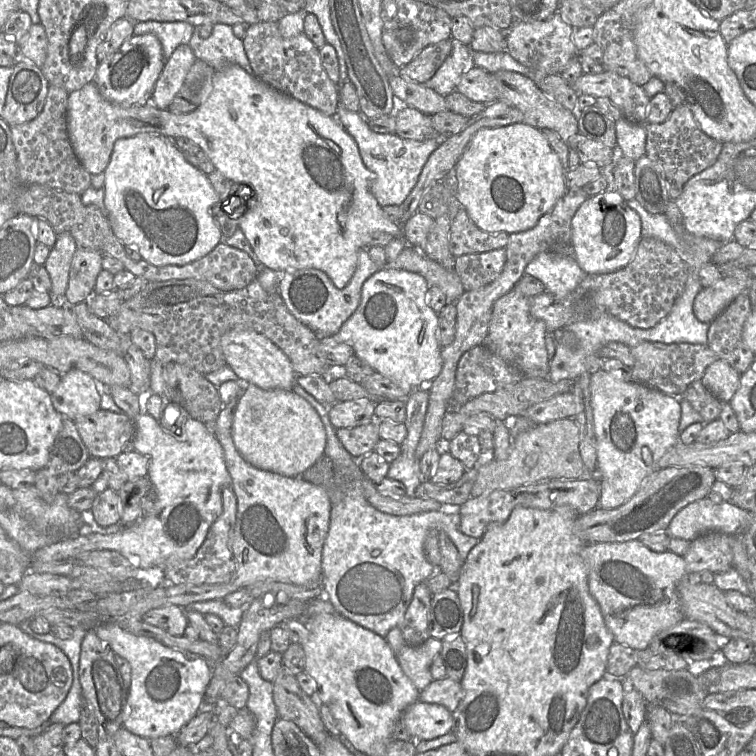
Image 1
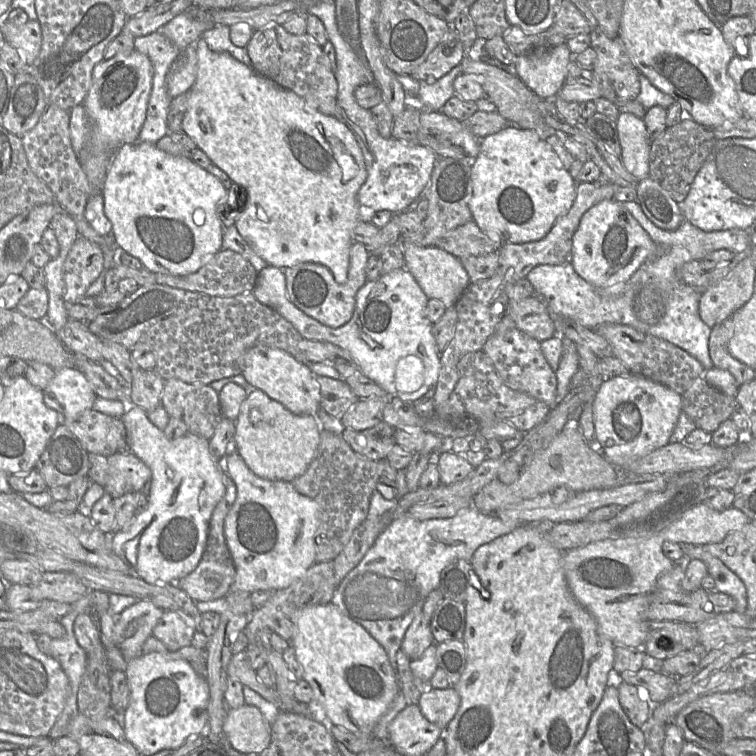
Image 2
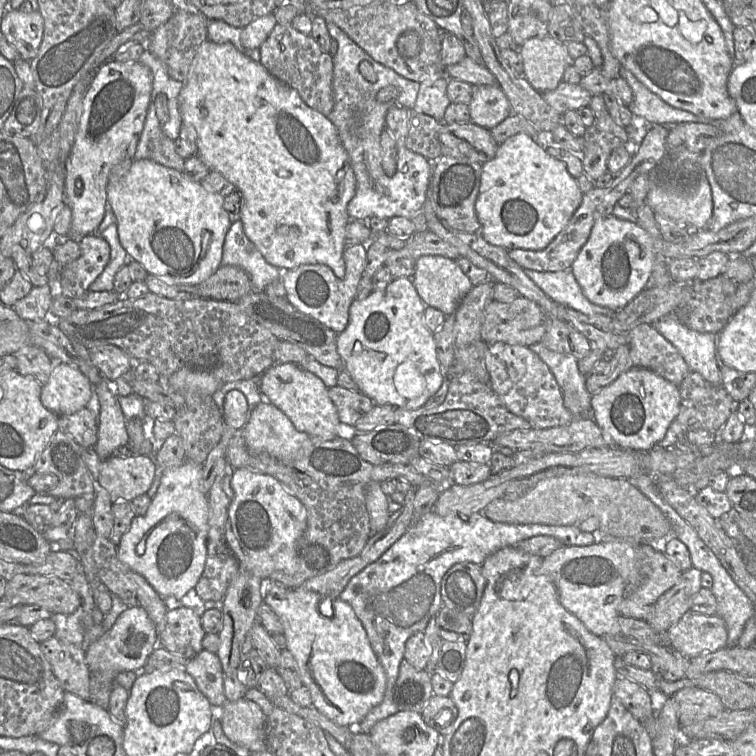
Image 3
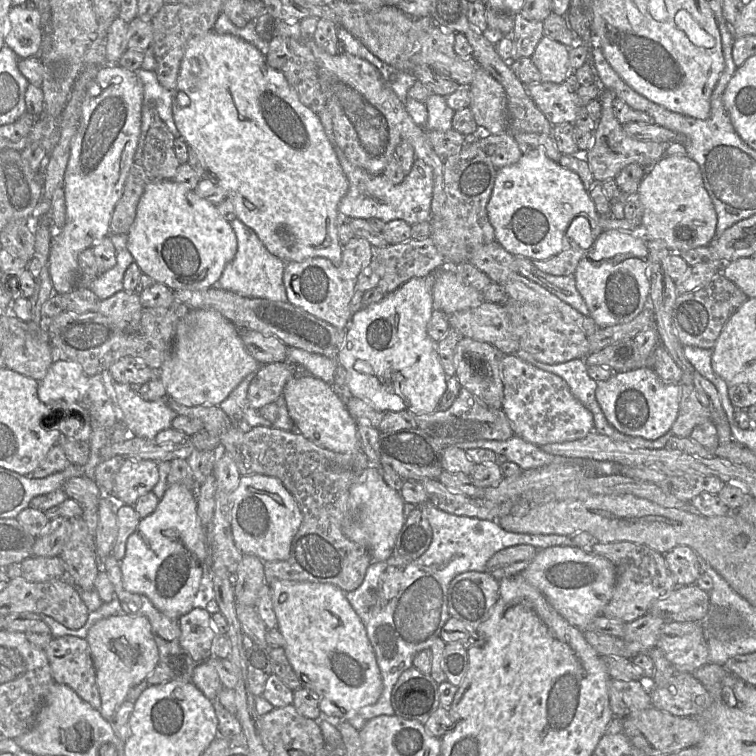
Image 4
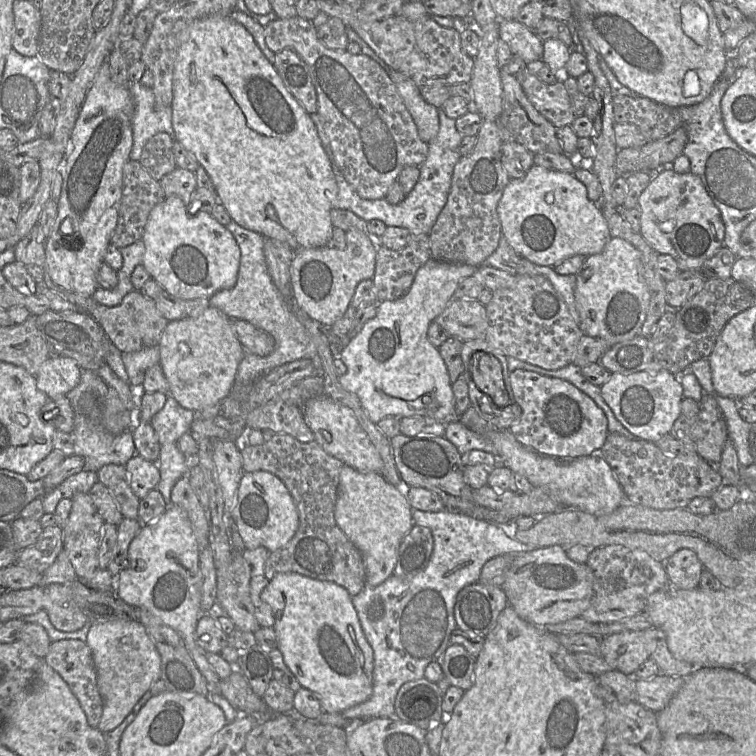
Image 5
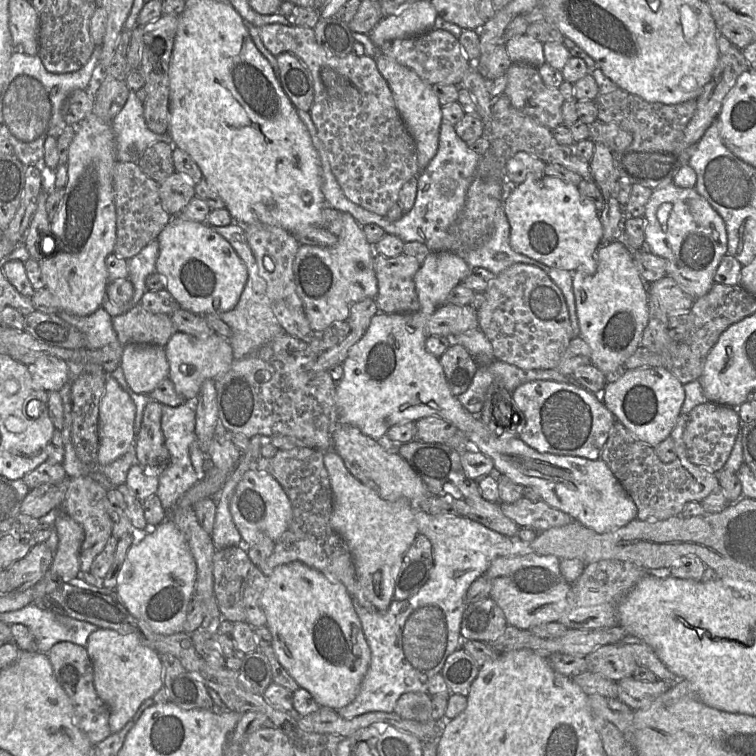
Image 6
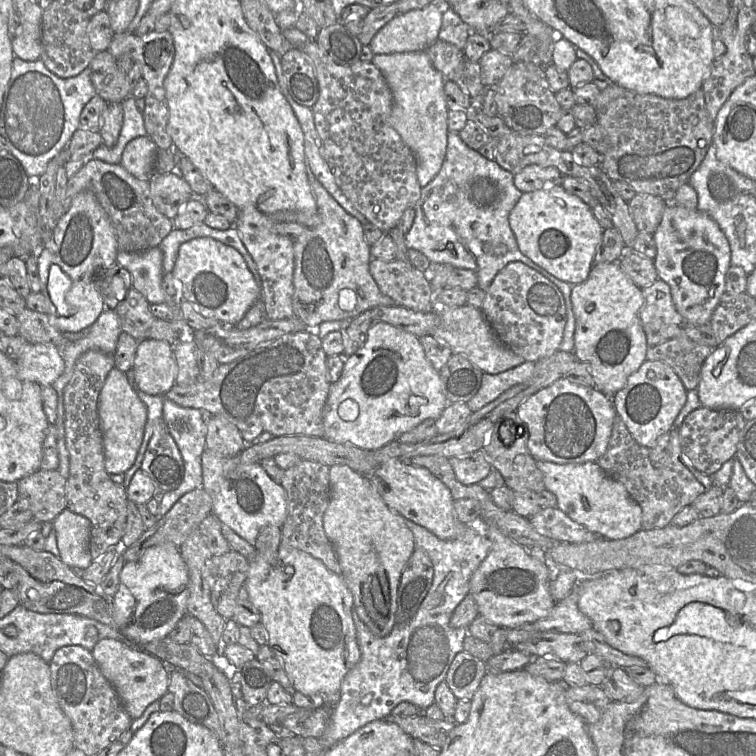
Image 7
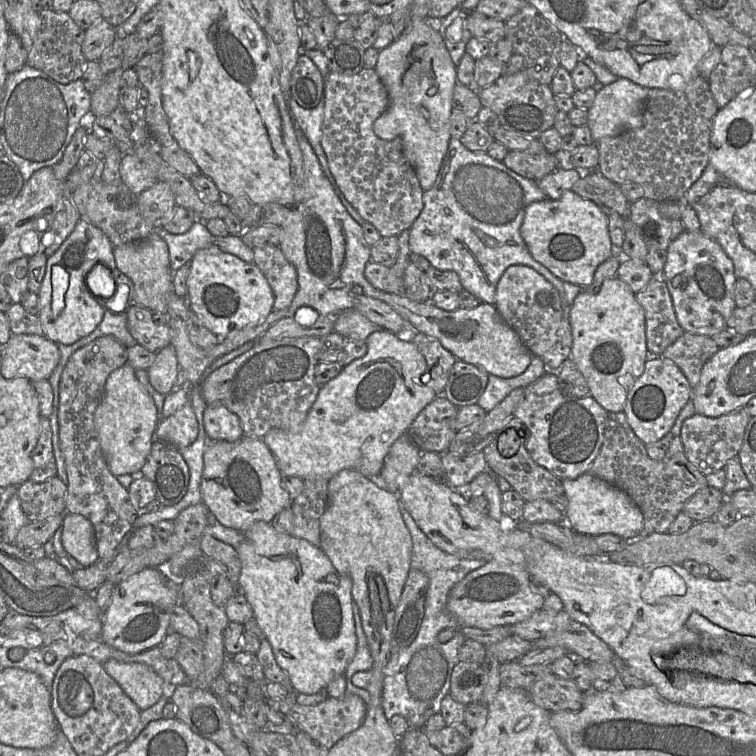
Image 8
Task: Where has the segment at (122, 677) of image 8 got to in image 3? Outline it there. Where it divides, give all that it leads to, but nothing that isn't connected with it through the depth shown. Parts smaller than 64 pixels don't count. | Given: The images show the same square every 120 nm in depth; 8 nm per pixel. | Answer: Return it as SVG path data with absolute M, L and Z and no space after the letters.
M131 607L120 614L113 626L107 632L91 643L86 651L85 660L90 673L93 675L100 674L102 679L112 681L113 687L113 680L118 673L124 671L142 671L149 655L157 645L158 634L146 611L142 607Z

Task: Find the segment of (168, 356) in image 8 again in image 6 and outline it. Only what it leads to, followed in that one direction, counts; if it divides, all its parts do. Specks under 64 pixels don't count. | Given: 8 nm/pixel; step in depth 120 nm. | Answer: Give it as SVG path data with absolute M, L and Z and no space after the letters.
M132 343L124 346L120 360L129 387L149 395L169 377L169 363L164 347Z

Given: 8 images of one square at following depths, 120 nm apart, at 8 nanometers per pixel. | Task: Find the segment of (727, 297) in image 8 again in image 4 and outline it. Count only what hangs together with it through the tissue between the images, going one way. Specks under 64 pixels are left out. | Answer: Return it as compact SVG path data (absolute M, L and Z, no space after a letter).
M665 155L647 173L638 188L643 206L639 227L642 239L661 239L670 252L684 252L708 246L715 238L717 213L704 186L697 162L687 155Z

